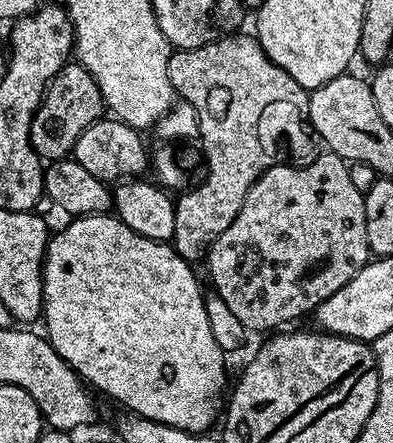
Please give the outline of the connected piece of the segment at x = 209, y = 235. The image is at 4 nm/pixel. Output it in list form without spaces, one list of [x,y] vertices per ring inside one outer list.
[[[231,34],[199,48],[171,51],[168,62],[167,74],[175,93],[196,110],[200,145],[206,155],[206,181],[195,188],[187,187],[174,205],[176,230],[172,247],[191,262],[197,262],[201,256],[203,259],[214,240],[232,226],[248,190],[273,164],[279,163],[282,144],[286,144],[289,159],[294,162],[309,162],[316,155],[316,137],[310,126],[310,92],[264,54],[257,38],[242,35]]]

